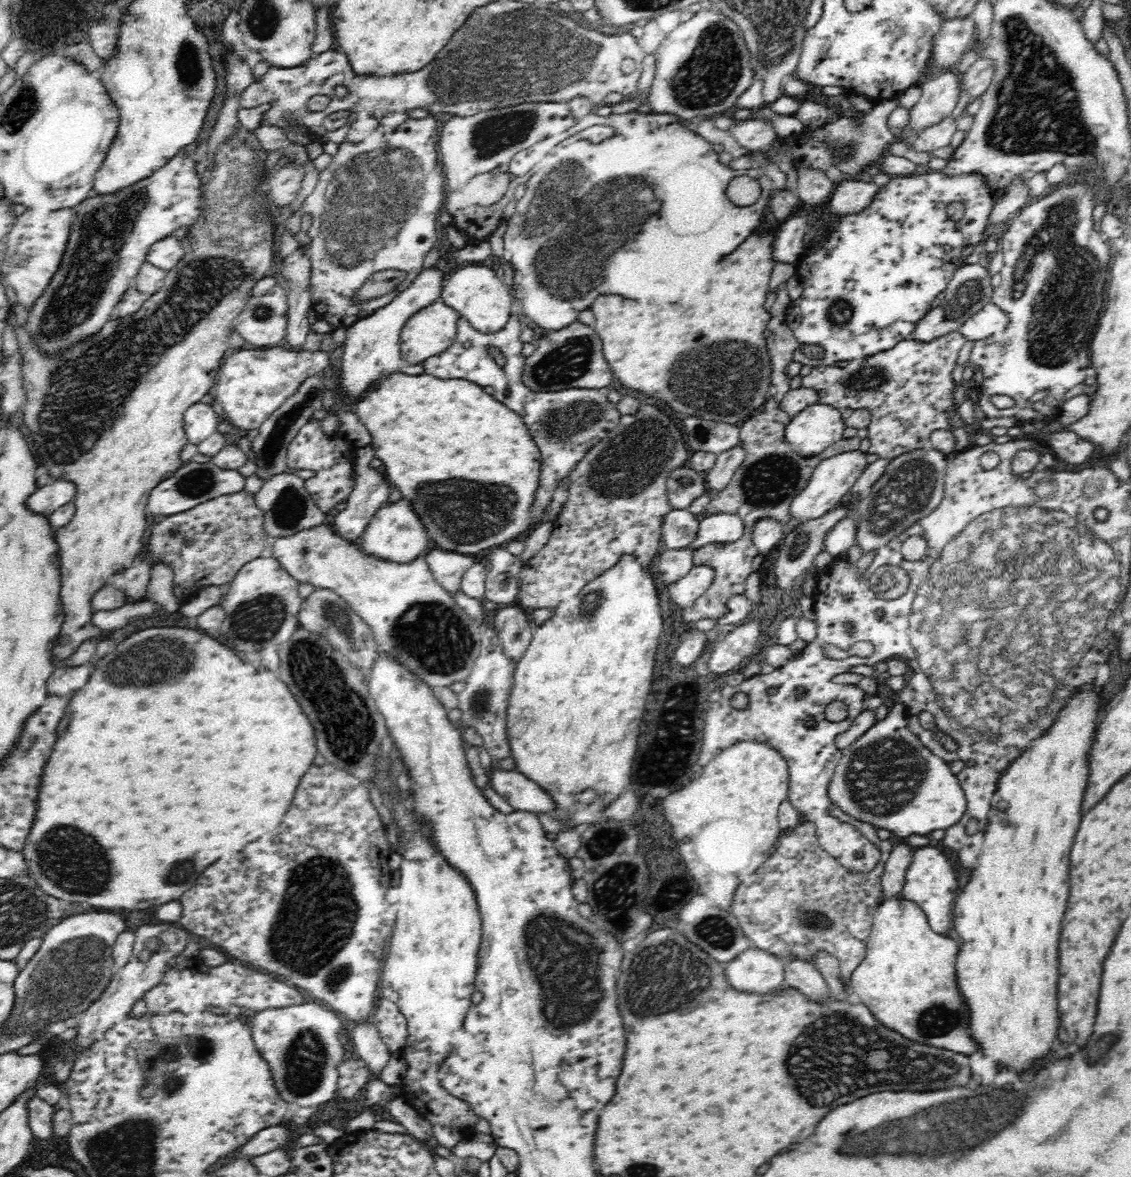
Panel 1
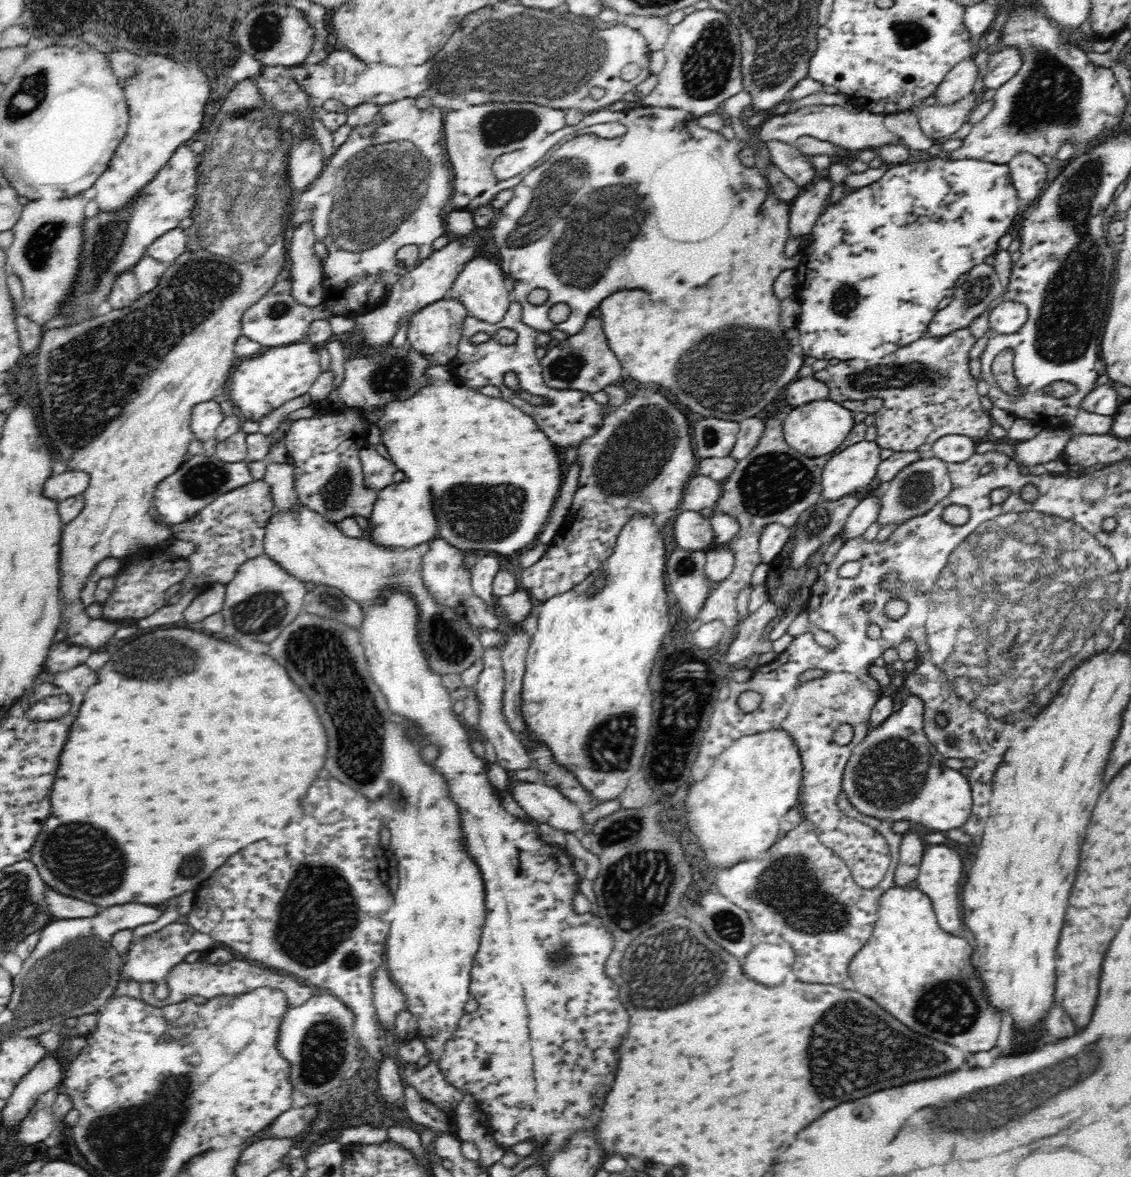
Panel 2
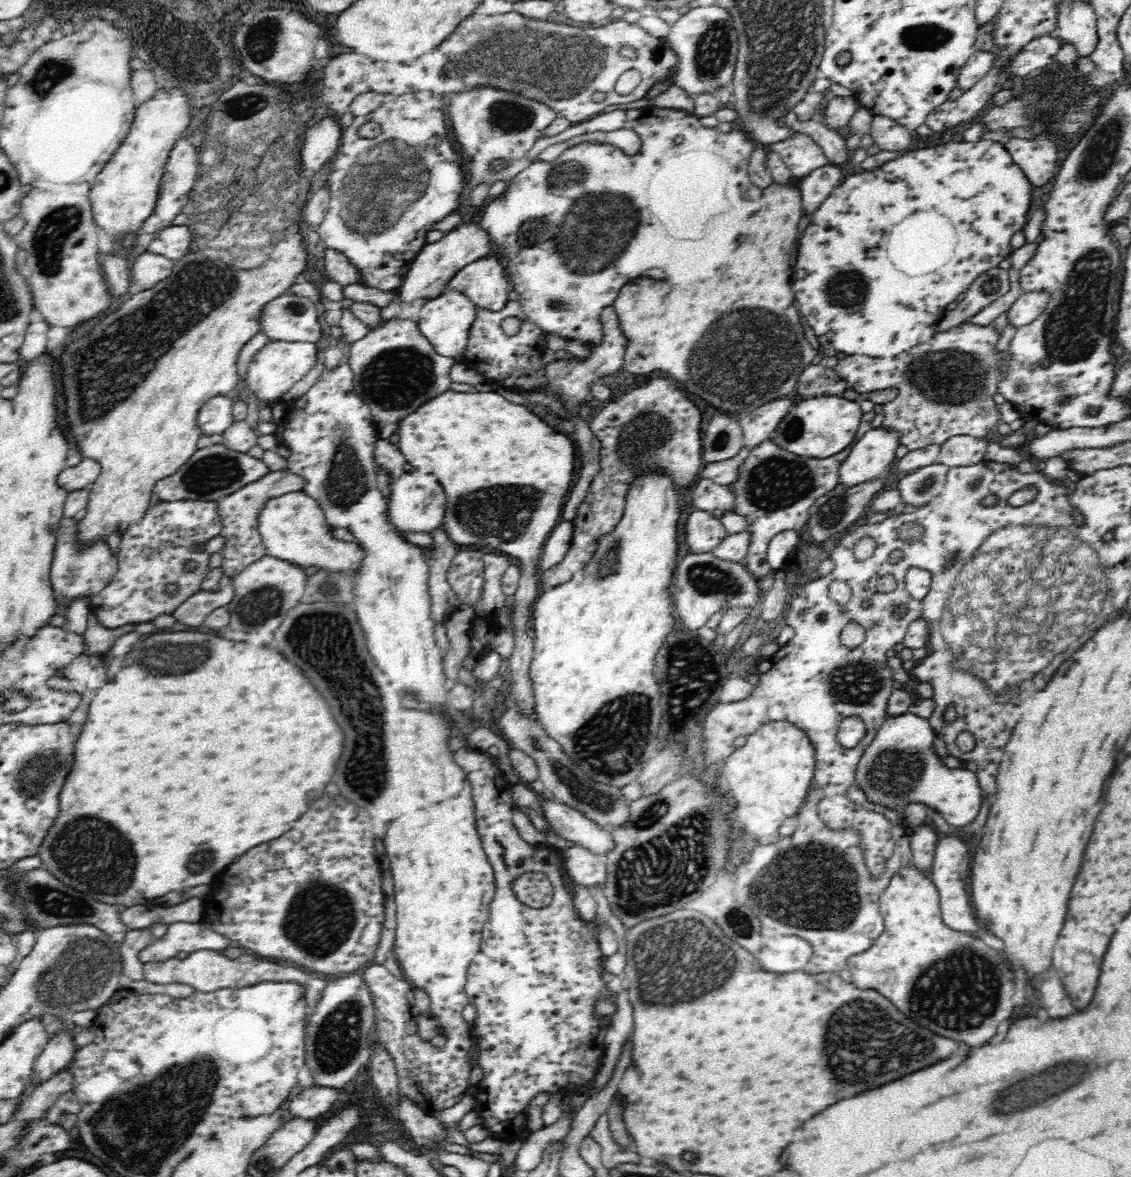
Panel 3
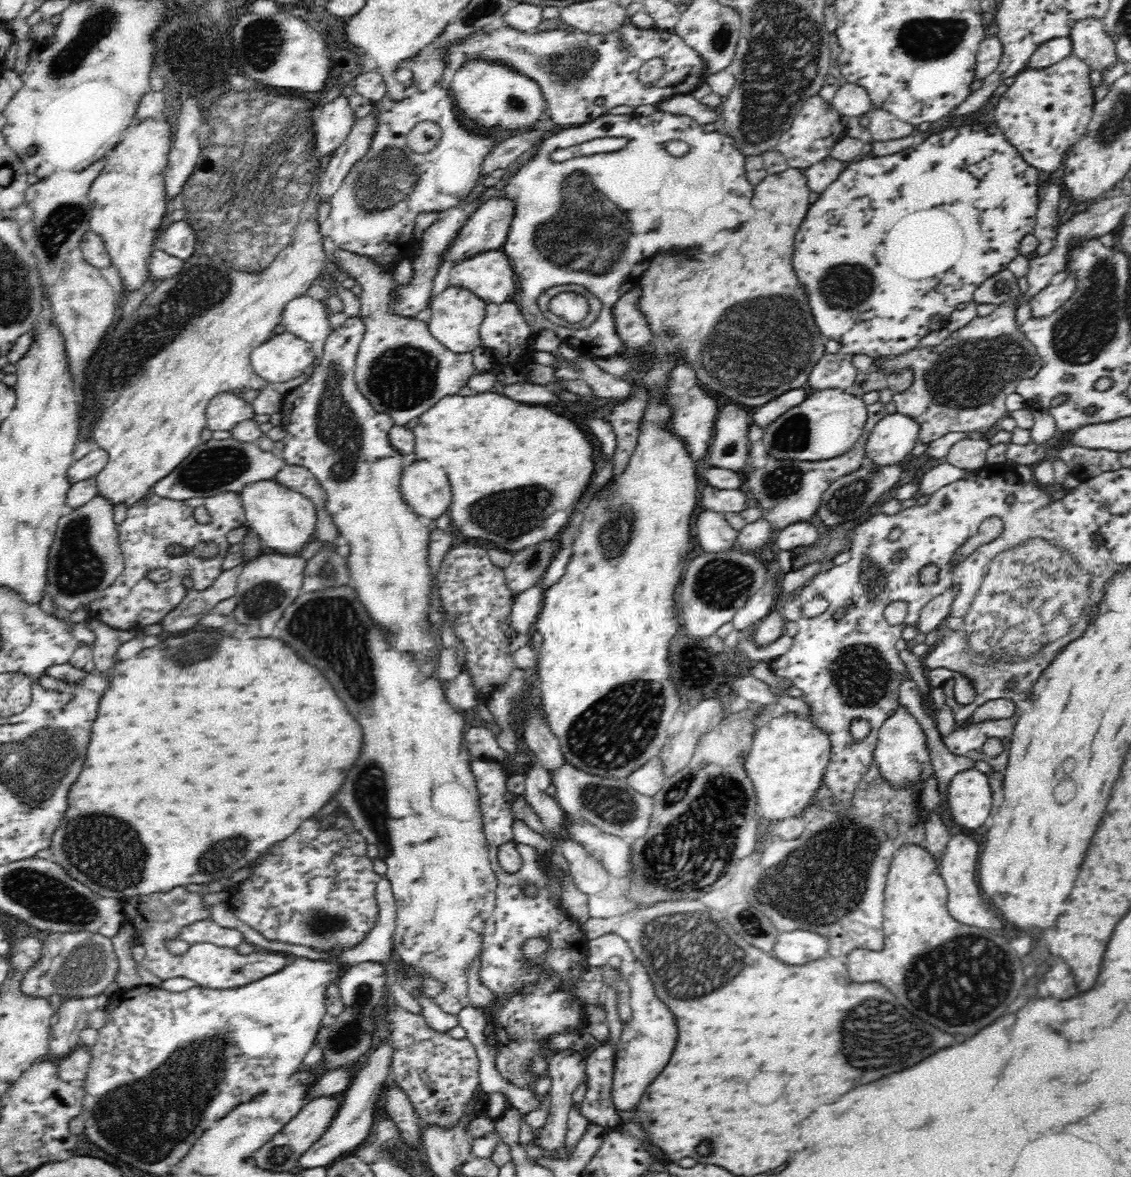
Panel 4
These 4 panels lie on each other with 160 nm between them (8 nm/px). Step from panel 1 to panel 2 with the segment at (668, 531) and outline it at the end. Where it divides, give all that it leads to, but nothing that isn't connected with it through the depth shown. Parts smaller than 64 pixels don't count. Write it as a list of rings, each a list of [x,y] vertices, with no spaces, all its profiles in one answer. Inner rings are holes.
[[[684,511],[673,523],[674,538],[681,549],[707,552],[716,546],[716,535],[710,519],[700,512]]]

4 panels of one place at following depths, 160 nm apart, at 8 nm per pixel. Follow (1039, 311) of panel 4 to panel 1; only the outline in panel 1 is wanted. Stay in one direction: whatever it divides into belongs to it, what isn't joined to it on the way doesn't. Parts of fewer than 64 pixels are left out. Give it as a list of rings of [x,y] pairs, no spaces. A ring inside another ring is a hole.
[[[992,302],[986,304],[978,314],[974,314],[959,331],[966,340],[977,341],[1004,332],[1008,326],[1010,326],[1010,315]]]

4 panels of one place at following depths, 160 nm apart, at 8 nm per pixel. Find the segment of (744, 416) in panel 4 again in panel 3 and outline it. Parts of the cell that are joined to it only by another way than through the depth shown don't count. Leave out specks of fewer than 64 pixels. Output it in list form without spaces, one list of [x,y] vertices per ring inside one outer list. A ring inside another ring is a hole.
[[[727,412],[714,416],[708,422],[702,436],[704,464],[732,460],[738,456],[739,450],[744,446],[744,431],[738,419],[738,415]]]

